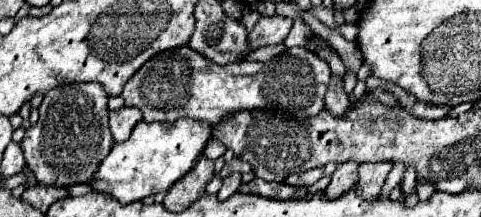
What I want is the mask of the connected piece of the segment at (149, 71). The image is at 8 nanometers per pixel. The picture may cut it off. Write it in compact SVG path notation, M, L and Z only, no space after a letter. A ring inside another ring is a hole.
M177 47L159 53L157 57L151 57L145 65L141 65L141 69L127 81L121 95L125 97L125 105L133 105L141 109L145 121L173 123L179 117L189 117L189 119L207 121L211 127L217 127L225 117L239 111L253 111L253 109L281 109L291 113L293 117L313 117L321 109L325 109L323 97L329 81L331 81L329 65L303 47L291 47L267 63L243 61L243 63L229 63L229 65L217 65L189 47Z

